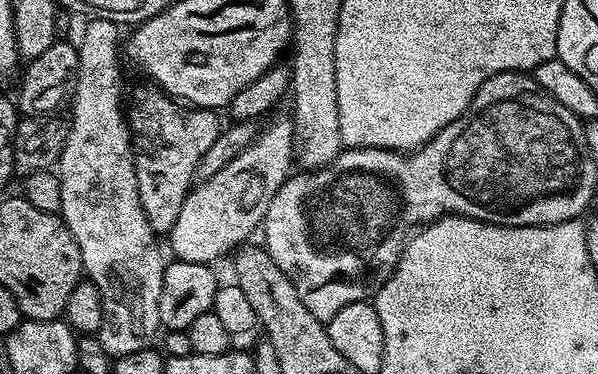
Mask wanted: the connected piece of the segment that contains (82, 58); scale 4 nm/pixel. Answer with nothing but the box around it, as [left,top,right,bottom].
[59,17,167,358]

